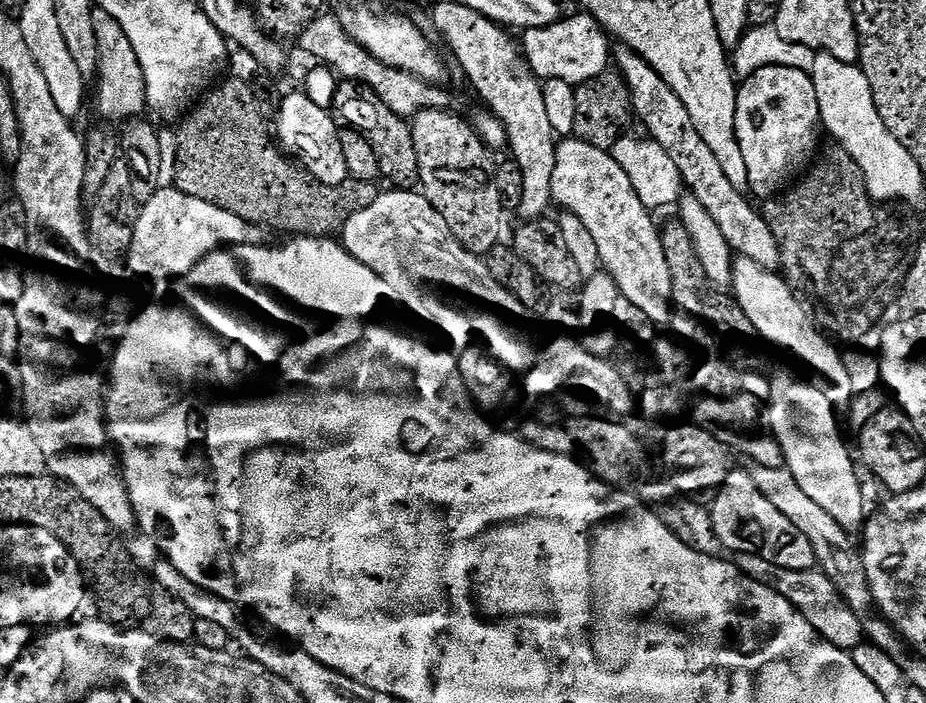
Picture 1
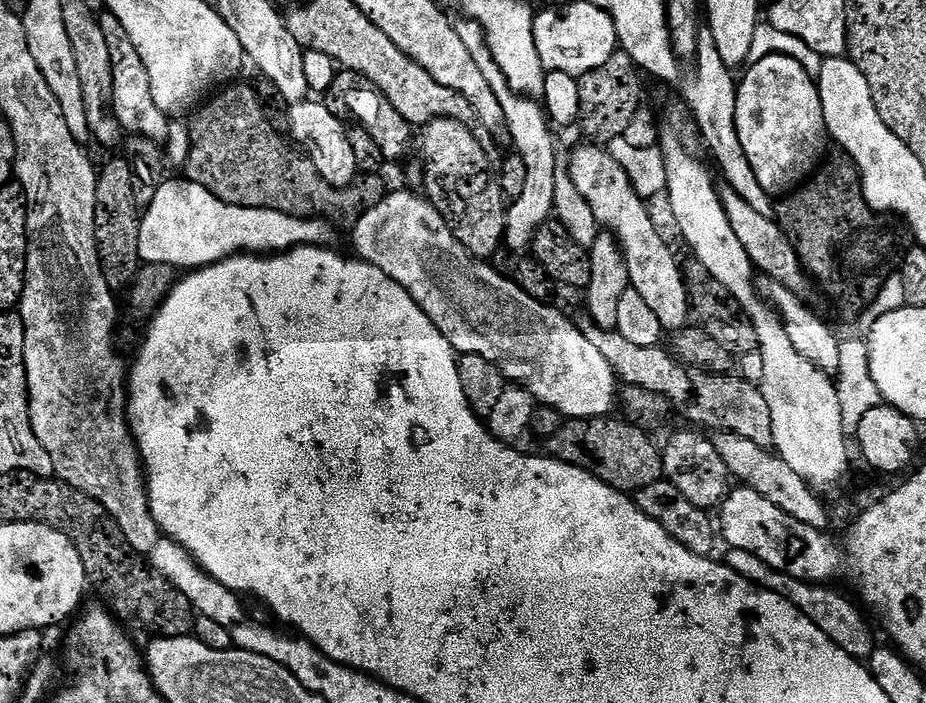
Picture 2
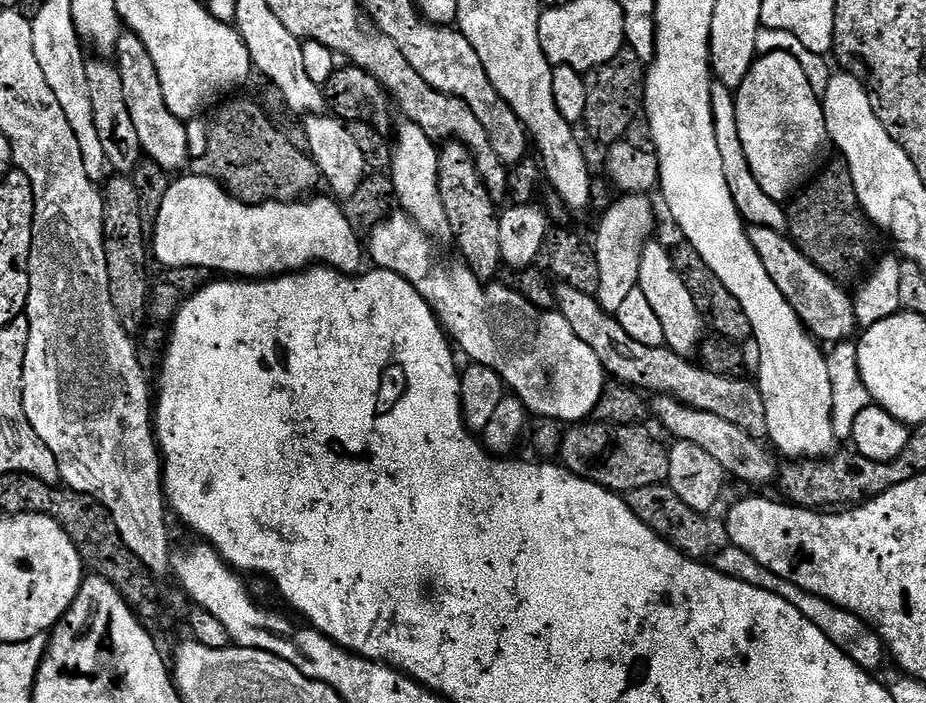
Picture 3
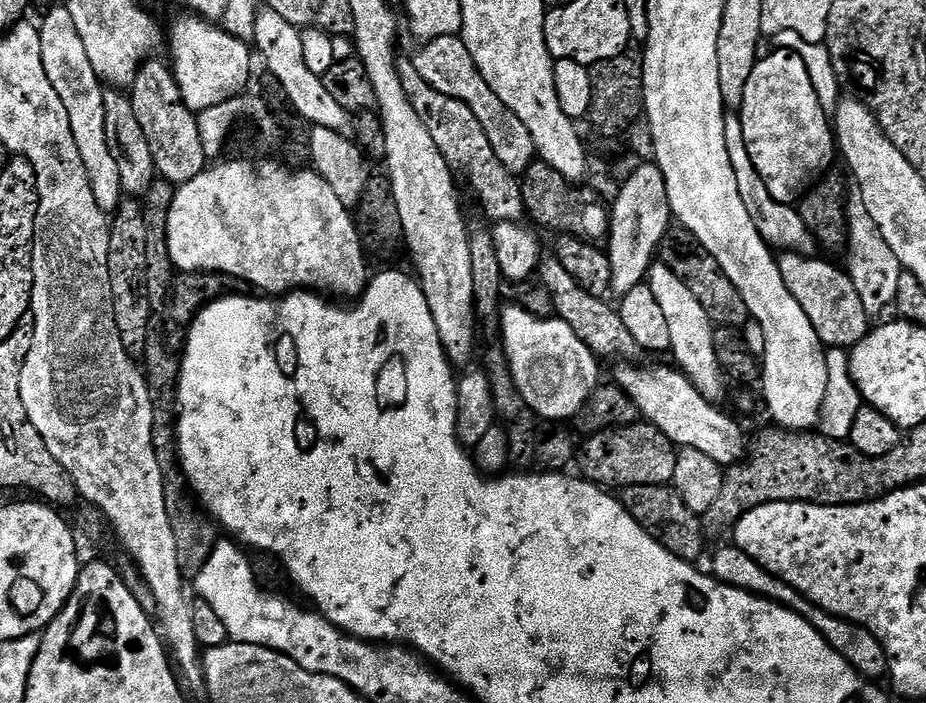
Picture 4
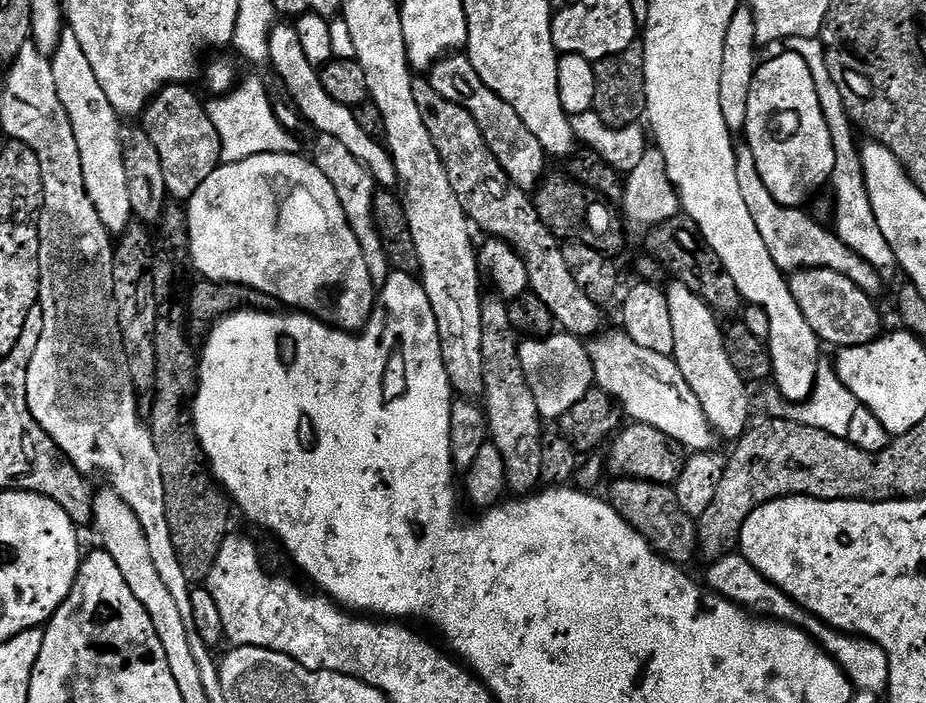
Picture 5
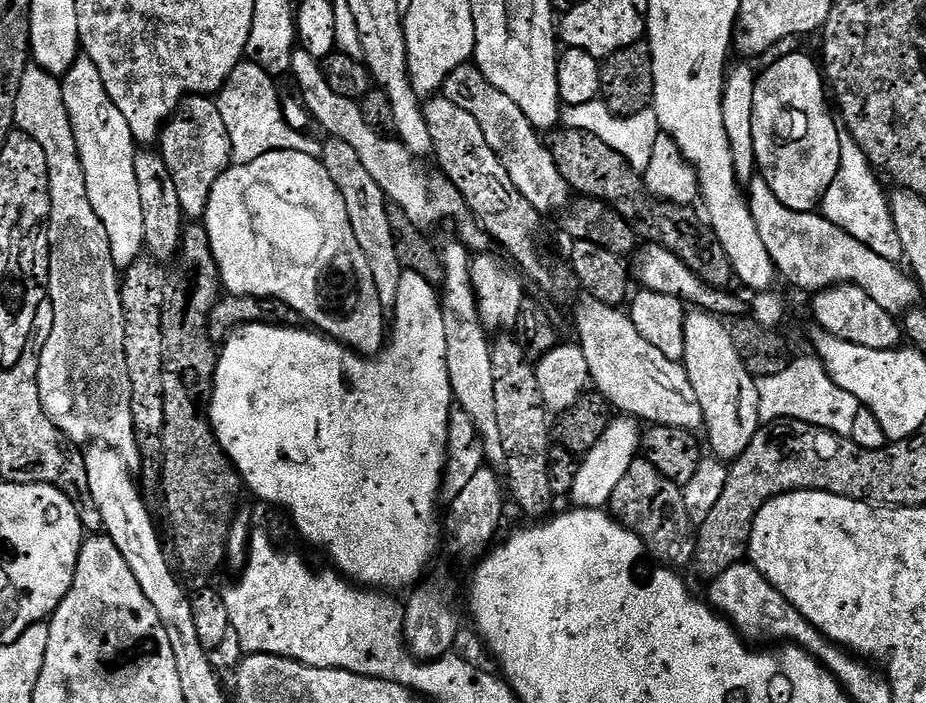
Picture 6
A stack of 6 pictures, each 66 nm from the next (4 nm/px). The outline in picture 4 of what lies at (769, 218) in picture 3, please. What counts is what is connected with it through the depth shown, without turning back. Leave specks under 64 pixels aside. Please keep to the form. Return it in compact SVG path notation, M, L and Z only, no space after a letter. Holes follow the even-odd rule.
M725 115L724 121L726 122L726 150L730 150L730 166L734 166L734 178L738 178L738 194L742 194L742 202L746 205L746 210L750 210L750 218L754 218L754 226L758 226L758 234L768 245L781 253L798 252L802 256L811 257L815 253L812 251L818 248L817 241L799 211L791 204L778 202L774 194L766 190L766 182L762 182L758 170L754 170L754 162L750 162L739 115Z

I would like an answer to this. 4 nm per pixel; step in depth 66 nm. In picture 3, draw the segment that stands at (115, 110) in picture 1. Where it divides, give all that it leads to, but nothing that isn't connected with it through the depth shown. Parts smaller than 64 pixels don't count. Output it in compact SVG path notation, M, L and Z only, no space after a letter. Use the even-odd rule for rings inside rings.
M131 32L125 33L120 37L116 52L120 56L118 67L126 90L126 102L130 106L130 116L134 118L134 128L138 130L145 157L162 166L165 173L179 173L179 168L188 160L189 125L178 119L166 106L158 70L143 42Z

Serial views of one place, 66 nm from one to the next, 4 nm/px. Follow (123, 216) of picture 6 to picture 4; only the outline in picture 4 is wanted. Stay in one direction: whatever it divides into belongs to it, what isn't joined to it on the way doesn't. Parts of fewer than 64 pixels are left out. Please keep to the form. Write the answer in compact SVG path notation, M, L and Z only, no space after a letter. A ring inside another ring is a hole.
M66 6L50 9L44 21L39 21L38 27L42 38L42 66L46 66L46 74L50 82L54 82L54 90L58 90L58 98L62 98L62 106L66 106L66 114L70 114L74 142L78 142L94 198L105 213L115 213L120 206L122 189L118 162L114 162L114 154L106 138L105 85L97 76L94 66L90 66L90 58L86 58L86 46L82 46L78 26L74 26L74 18L70 18L70 10Z

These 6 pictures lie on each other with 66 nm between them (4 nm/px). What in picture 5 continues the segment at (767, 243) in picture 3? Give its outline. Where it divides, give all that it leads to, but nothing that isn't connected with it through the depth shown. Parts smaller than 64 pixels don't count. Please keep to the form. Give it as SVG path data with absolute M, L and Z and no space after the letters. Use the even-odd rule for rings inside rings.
M802 268L787 277L790 294L802 310L802 318L810 322L810 330L825 345L833 344L833 349L853 348L880 339L880 312L869 293L864 292L848 276L825 268Z

